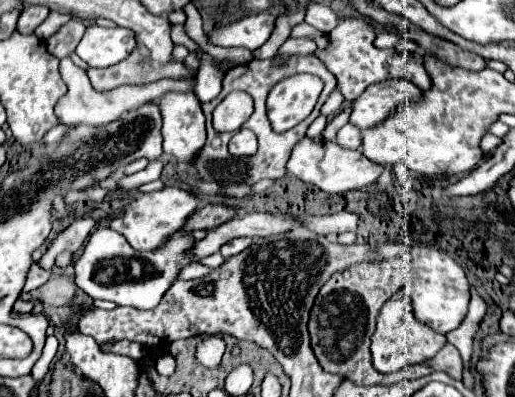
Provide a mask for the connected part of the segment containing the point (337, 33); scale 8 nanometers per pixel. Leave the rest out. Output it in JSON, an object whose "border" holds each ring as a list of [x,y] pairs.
{"border":[[[343,18],[343,20],[339,20],[337,28],[329,36],[331,36],[331,46],[323,52],[317,50],[315,56],[321,58],[327,64],[327,68],[337,76],[337,84],[339,84],[339,88],[341,88],[347,102],[357,100],[365,92],[367,86],[371,86],[375,82],[381,82],[381,80],[389,80],[389,78],[411,80],[421,90],[431,88],[431,78],[425,70],[423,56],[397,52],[395,48],[393,50],[375,48],[375,44],[373,44],[375,32],[361,18]]]}

